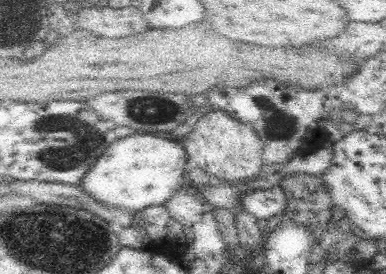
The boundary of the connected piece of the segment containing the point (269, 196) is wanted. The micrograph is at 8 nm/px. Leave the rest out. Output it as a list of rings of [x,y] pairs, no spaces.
[[[281,186],[268,190],[253,190],[240,198],[240,204],[247,213],[251,213],[257,220],[267,220],[271,216],[286,212],[286,198]]]

